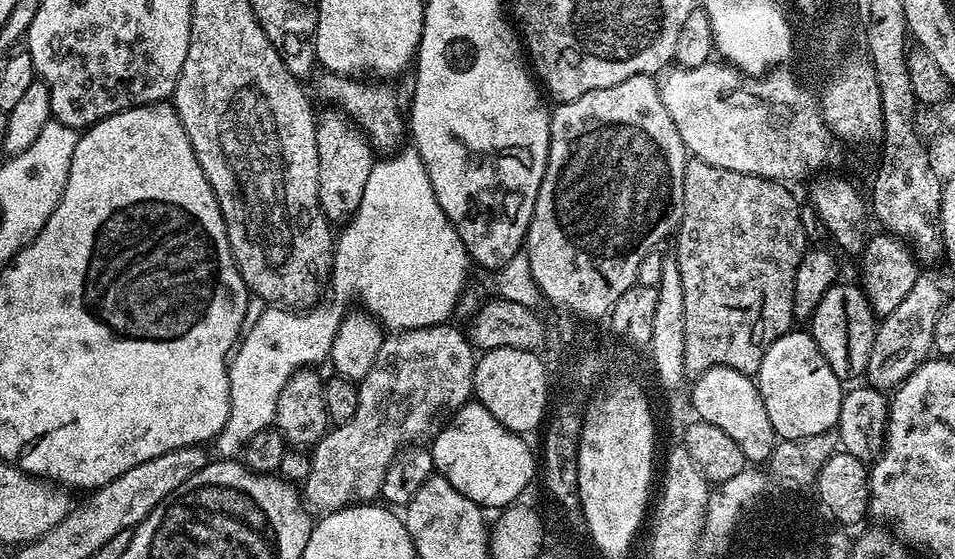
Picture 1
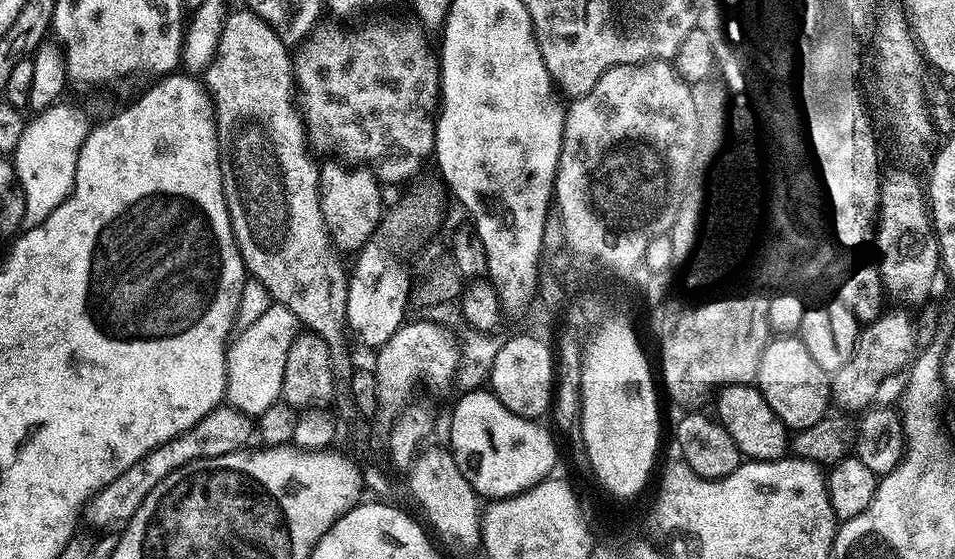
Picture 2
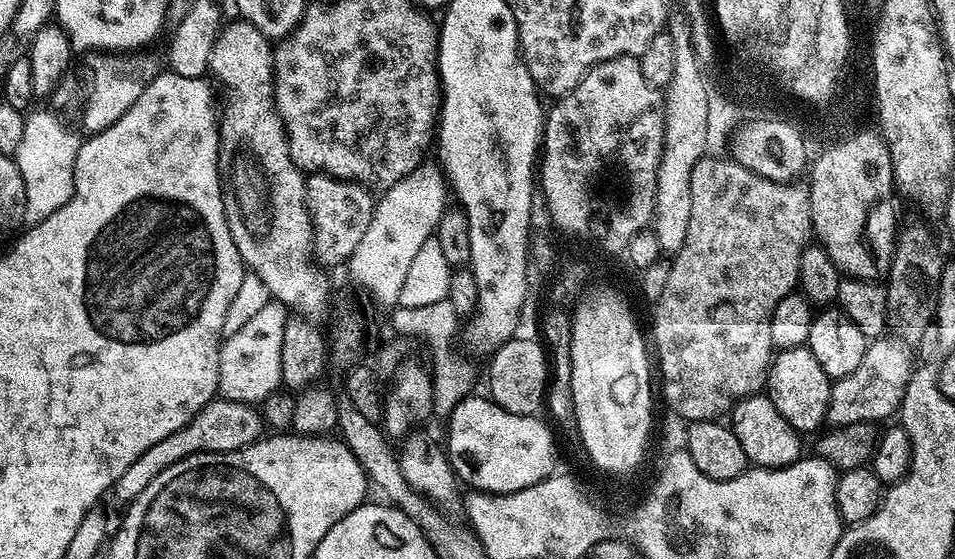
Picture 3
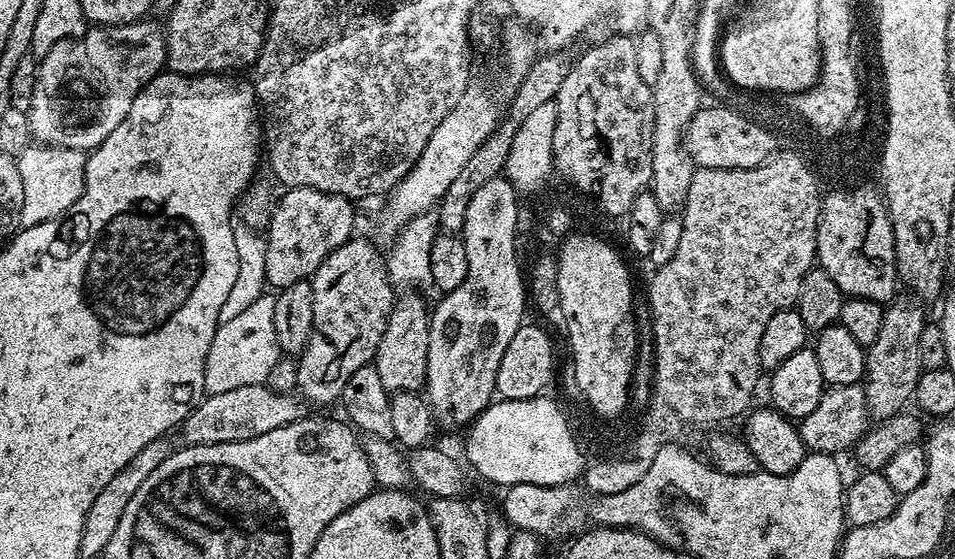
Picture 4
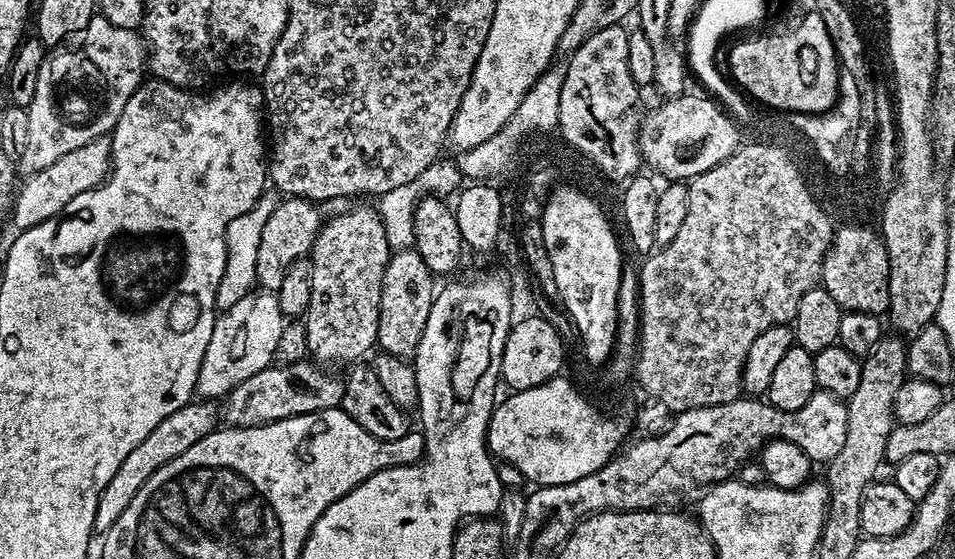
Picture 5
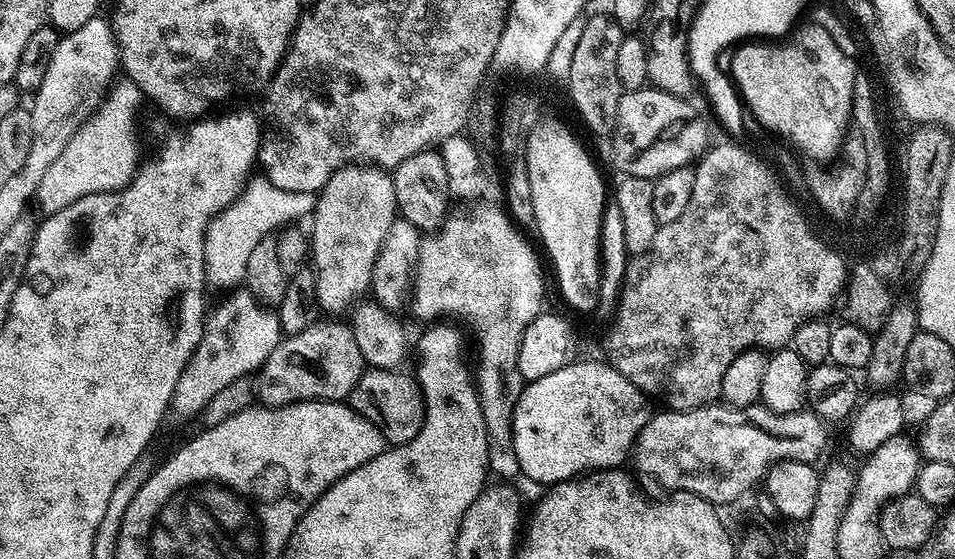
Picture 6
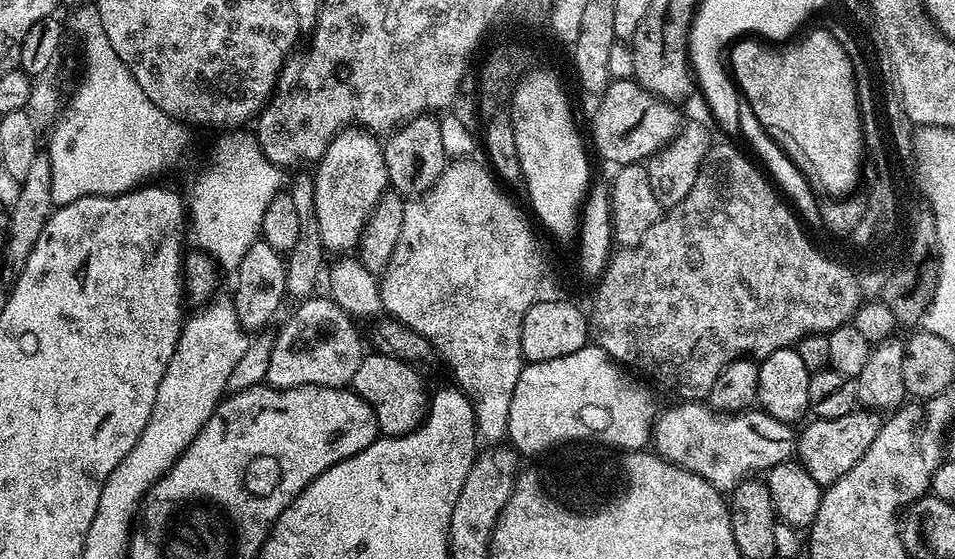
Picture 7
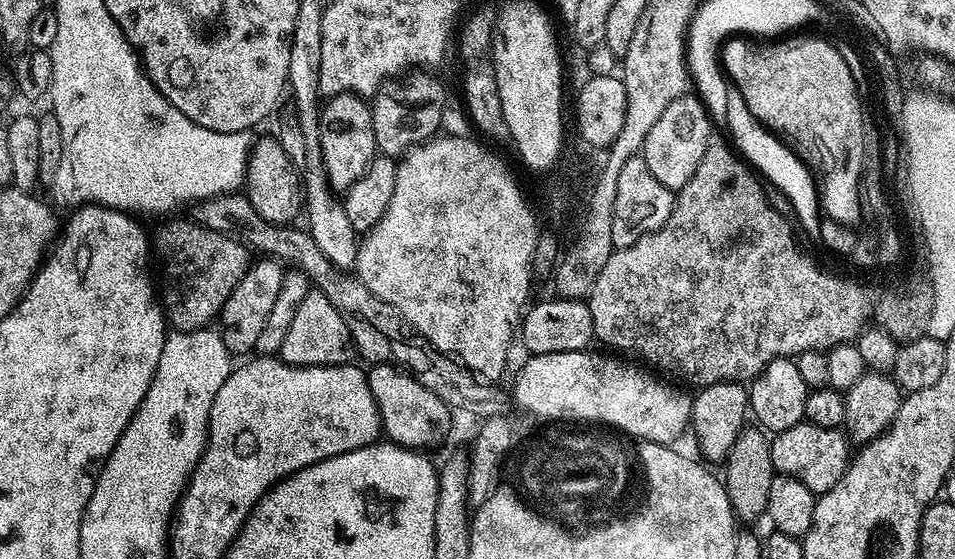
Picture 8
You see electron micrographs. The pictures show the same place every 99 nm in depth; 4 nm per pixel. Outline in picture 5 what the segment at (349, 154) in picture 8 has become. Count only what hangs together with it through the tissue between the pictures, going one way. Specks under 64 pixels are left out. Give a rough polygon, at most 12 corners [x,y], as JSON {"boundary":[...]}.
{"boundary":[[375,207],[312,243],[307,355],[352,366],[377,347],[390,249]]}

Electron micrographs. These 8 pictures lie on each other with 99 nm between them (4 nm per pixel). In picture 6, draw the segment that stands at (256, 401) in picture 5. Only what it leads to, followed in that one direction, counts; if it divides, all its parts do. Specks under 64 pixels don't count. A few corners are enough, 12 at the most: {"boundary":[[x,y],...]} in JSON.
{"boundary":[[347,323],[284,336],[254,376],[266,408],[344,402],[365,367]]}

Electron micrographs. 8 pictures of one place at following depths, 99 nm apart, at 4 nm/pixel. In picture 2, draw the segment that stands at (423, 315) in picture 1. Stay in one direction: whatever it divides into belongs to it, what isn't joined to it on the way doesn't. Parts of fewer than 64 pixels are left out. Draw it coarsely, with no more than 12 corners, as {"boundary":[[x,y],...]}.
{"boundary":[[272,303],[226,349],[226,400],[259,418],[280,400],[298,321]]}

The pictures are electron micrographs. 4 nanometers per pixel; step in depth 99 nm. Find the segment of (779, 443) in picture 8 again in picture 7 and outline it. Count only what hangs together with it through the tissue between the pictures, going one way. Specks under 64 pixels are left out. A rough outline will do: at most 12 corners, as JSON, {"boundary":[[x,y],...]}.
{"boundary":[[857,410],[799,429],[795,455],[822,486],[838,482],[881,413]]}

